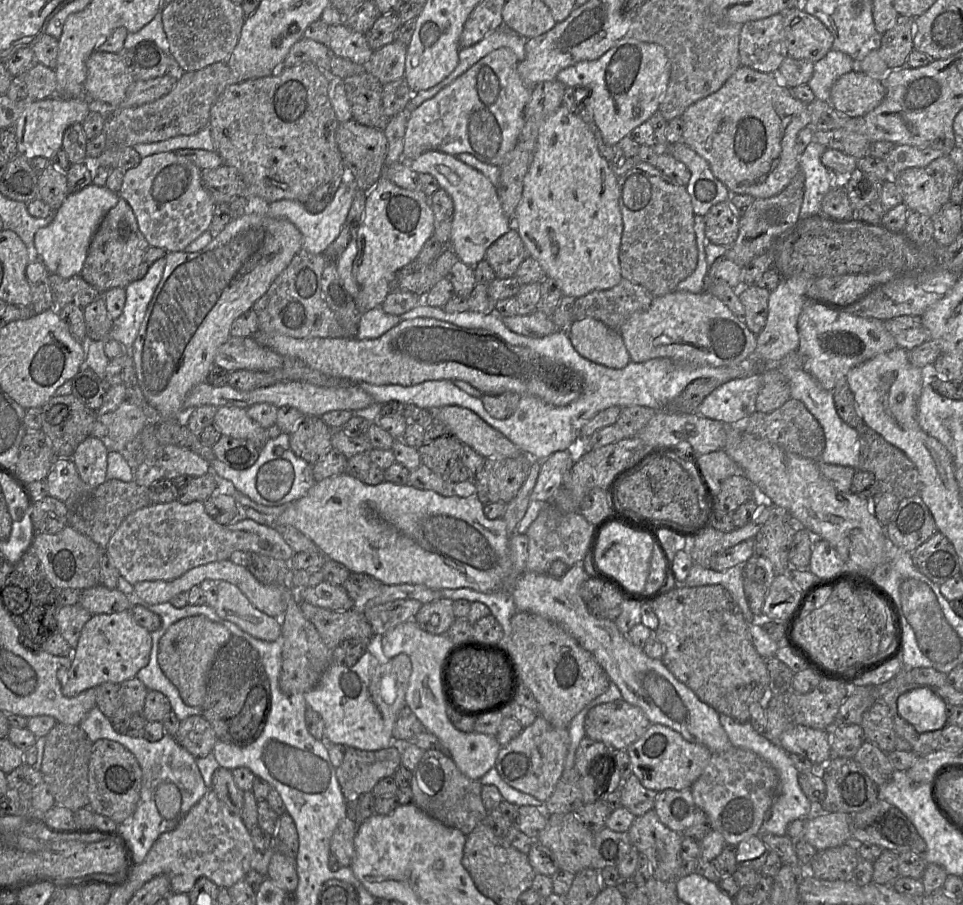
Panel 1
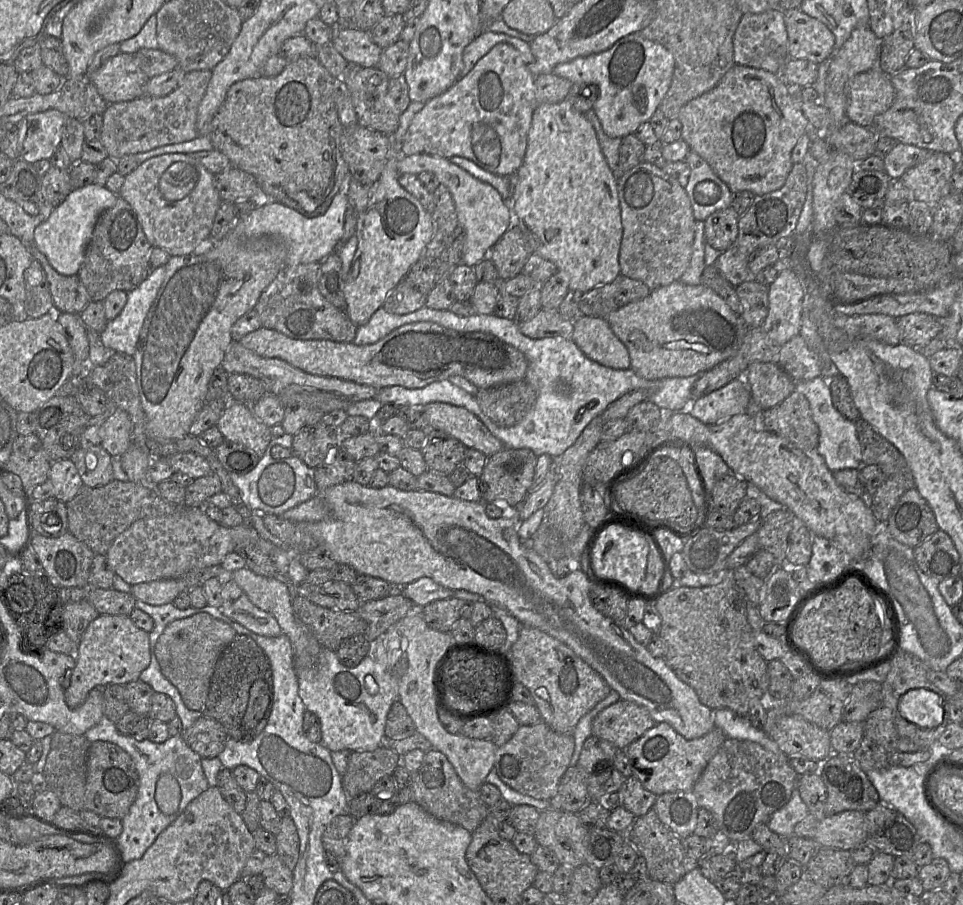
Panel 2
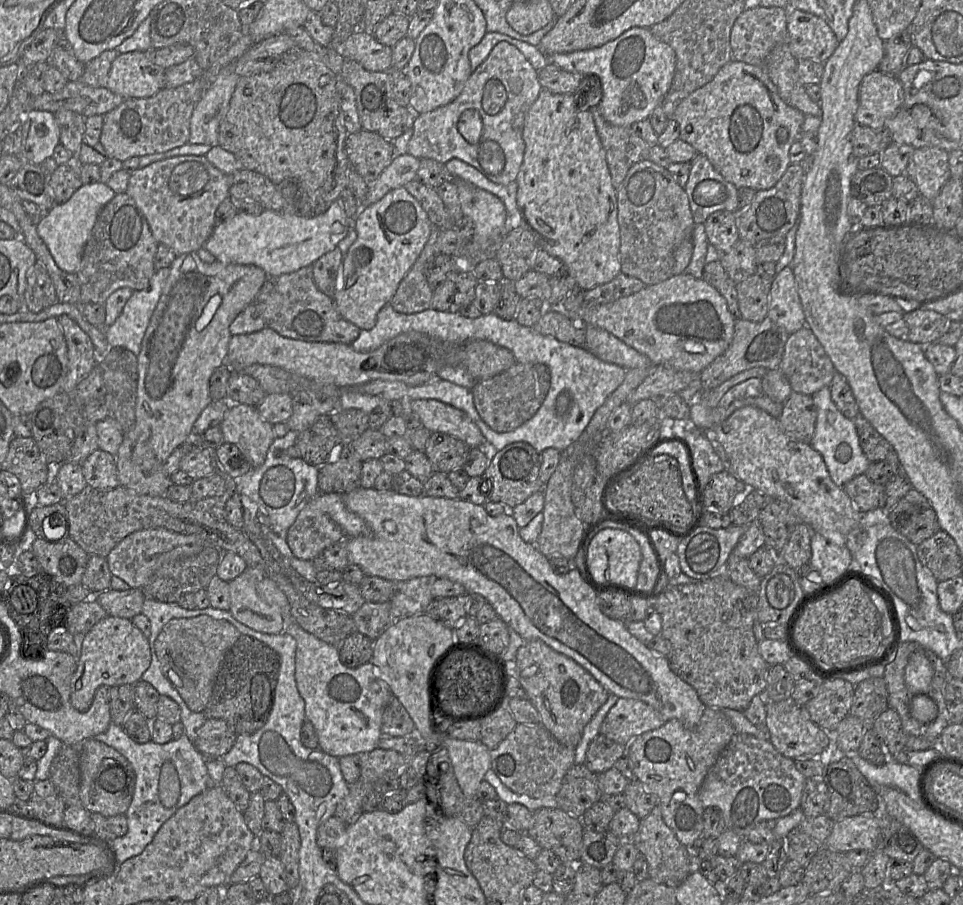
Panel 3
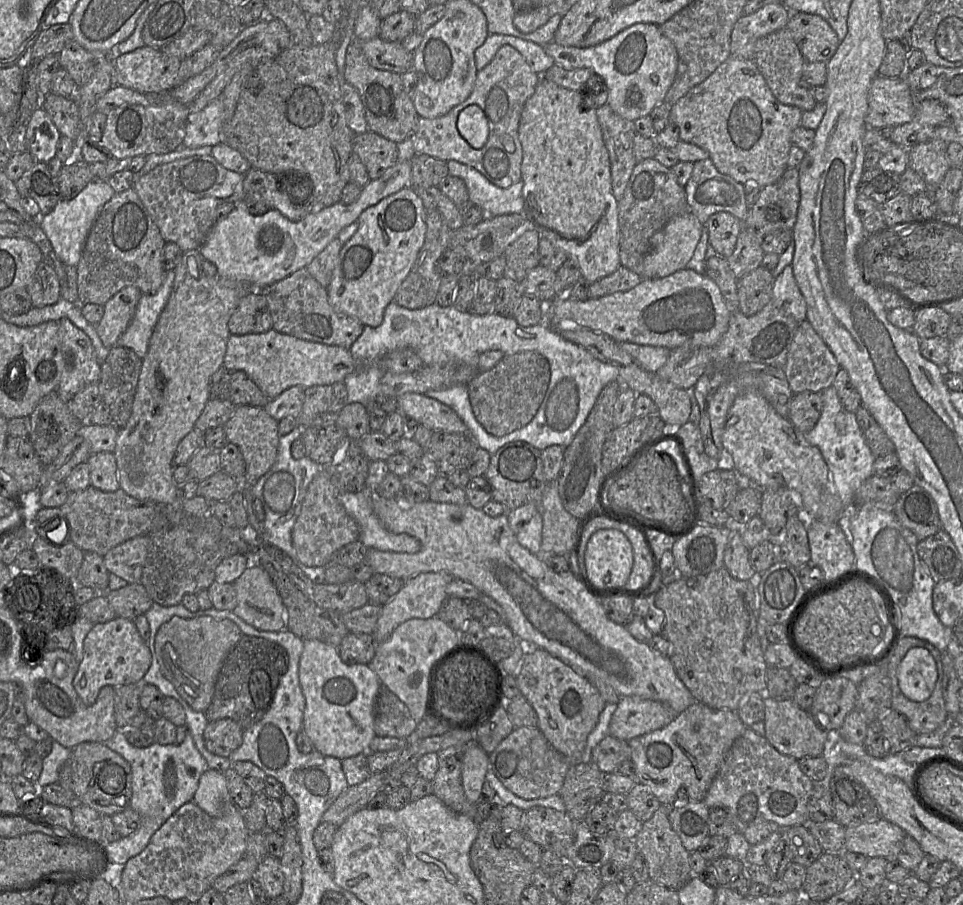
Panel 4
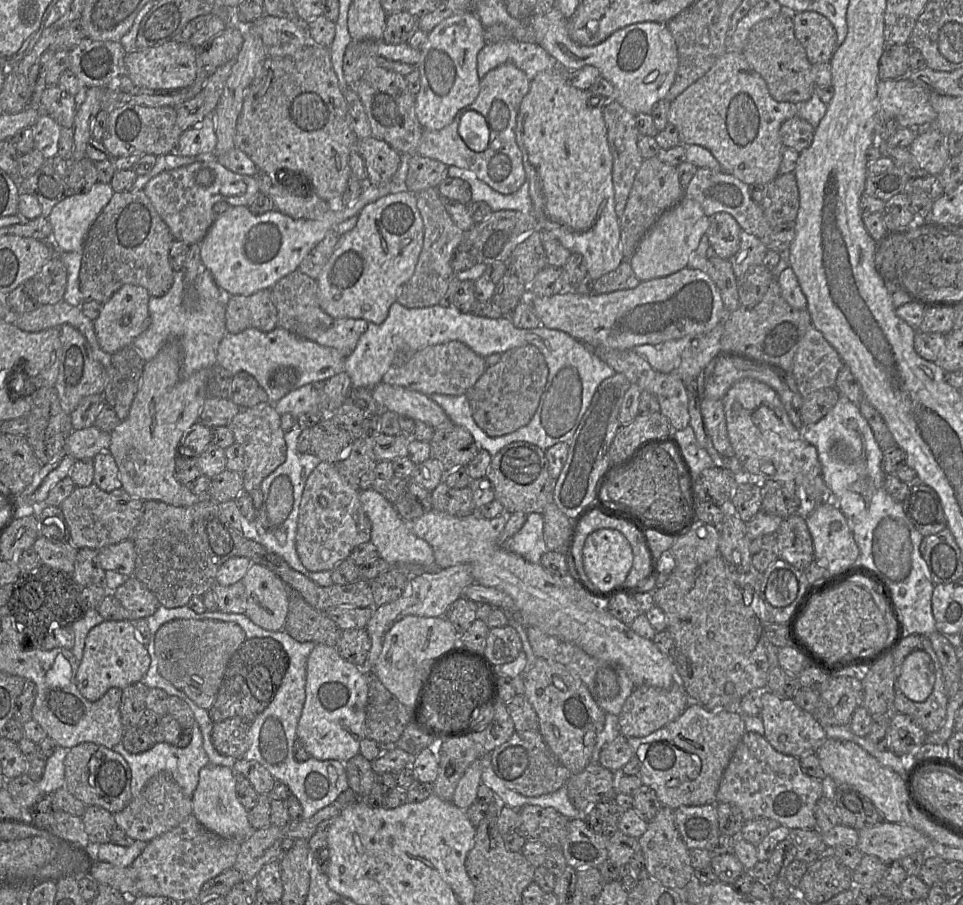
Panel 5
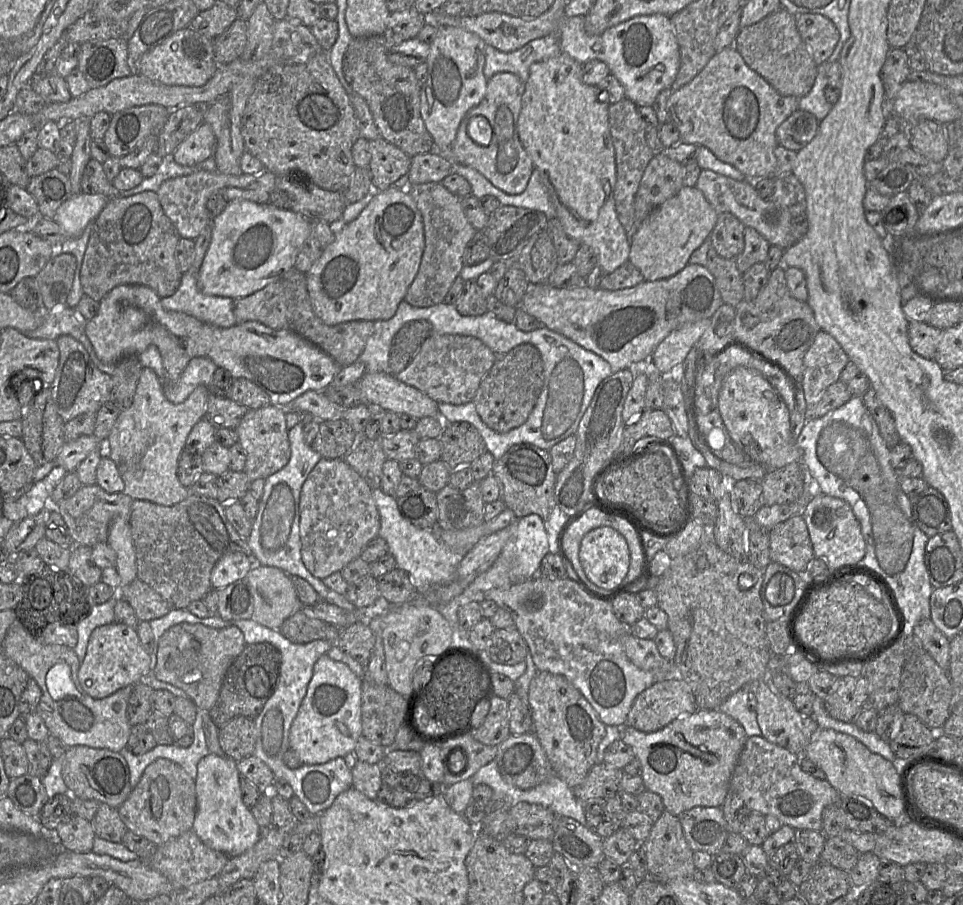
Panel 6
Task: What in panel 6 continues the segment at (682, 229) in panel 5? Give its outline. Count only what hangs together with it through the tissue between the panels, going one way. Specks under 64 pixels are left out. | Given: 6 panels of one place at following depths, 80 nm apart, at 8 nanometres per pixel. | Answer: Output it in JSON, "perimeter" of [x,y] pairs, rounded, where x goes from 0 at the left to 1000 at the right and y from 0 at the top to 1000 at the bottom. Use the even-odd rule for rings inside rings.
{"perimeter":[[[709,206],[666,246],[654,264],[653,290],[667,303],[670,310],[700,305],[714,293],[718,281],[737,261],[746,235],[727,210]]]}

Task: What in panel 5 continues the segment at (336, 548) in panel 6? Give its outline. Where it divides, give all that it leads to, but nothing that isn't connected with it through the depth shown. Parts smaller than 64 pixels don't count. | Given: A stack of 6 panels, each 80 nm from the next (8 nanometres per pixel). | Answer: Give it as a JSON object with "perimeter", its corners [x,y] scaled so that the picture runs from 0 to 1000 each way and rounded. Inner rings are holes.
{"perimeter":[[[333,509],[321,525],[307,590],[309,614],[321,631],[345,631],[371,602],[384,598],[385,577],[374,555],[374,543],[354,526],[346,512]]]}

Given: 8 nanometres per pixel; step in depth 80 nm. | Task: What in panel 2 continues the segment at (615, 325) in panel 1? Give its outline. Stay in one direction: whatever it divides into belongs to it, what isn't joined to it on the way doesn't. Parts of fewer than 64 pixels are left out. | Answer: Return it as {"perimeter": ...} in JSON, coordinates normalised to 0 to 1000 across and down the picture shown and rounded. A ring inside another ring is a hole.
{"perimeter":[[[643,303],[634,313],[604,325],[601,348],[629,351],[634,345],[670,329],[675,323],[668,312]]]}

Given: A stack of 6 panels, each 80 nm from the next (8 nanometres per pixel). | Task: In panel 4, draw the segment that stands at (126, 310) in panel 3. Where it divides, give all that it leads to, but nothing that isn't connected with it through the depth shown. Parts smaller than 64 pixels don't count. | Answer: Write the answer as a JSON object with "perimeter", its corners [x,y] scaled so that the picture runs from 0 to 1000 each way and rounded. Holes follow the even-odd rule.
{"perimeter":[[[171,299],[164,322],[161,325],[147,325],[136,357],[121,378],[123,382],[134,385],[146,397],[150,396],[161,359],[174,334],[181,307],[181,299]]]}

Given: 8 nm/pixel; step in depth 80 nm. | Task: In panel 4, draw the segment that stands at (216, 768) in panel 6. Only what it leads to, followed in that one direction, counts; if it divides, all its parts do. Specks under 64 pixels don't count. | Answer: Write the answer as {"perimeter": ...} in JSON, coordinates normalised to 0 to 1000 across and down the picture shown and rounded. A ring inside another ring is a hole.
{"perimeter":[[[222,850],[212,853],[199,885],[220,903],[235,899],[243,885],[238,876],[233,854]]]}

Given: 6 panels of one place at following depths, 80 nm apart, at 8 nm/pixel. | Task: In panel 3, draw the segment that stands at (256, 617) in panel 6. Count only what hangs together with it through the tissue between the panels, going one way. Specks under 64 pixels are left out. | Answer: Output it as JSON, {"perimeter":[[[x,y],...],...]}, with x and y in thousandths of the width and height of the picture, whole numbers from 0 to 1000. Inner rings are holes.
{"perimeter":[[[256,629],[240,641],[238,676],[256,693],[276,701],[295,697],[294,684],[287,671],[277,667],[267,654],[272,629]]]}

